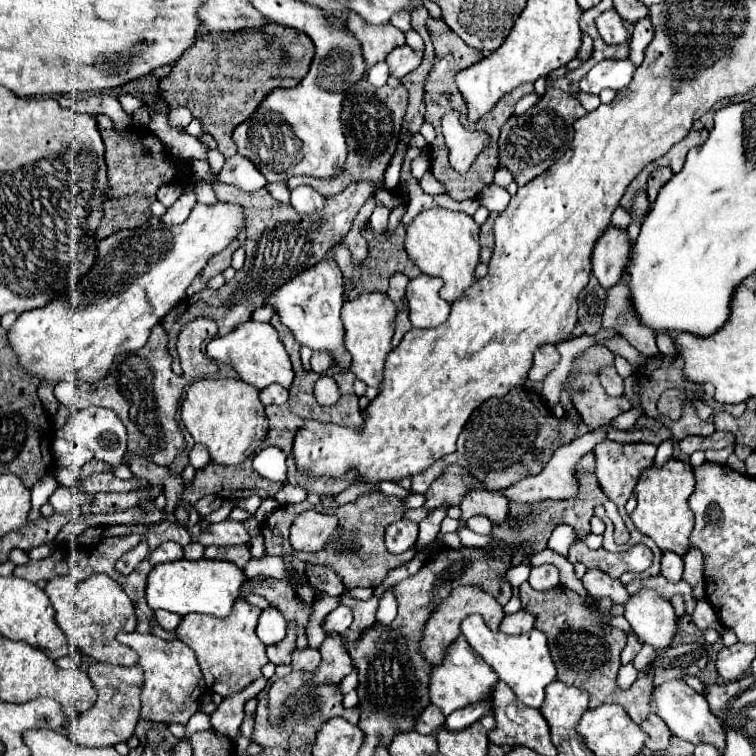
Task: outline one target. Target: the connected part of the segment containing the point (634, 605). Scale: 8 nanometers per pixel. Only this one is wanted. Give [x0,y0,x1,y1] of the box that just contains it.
[624,590,680,648]

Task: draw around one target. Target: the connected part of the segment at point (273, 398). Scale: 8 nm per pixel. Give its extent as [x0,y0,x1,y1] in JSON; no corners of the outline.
[260,384,288,404]

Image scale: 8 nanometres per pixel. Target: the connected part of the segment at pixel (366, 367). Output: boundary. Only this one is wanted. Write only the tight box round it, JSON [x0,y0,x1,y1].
[342,292,396,388]

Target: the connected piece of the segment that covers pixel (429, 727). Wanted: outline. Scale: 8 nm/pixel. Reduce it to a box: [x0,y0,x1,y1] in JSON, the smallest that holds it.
[416,704,446,734]

